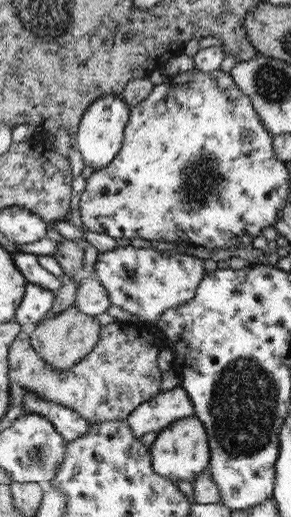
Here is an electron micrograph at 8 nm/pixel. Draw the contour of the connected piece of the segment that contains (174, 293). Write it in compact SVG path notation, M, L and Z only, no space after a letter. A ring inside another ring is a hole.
M117 246L99 253L94 265L94 276L108 292L110 304L119 306L144 322L157 324L167 309L191 301L207 271L203 259L185 252L165 252L154 247Z

